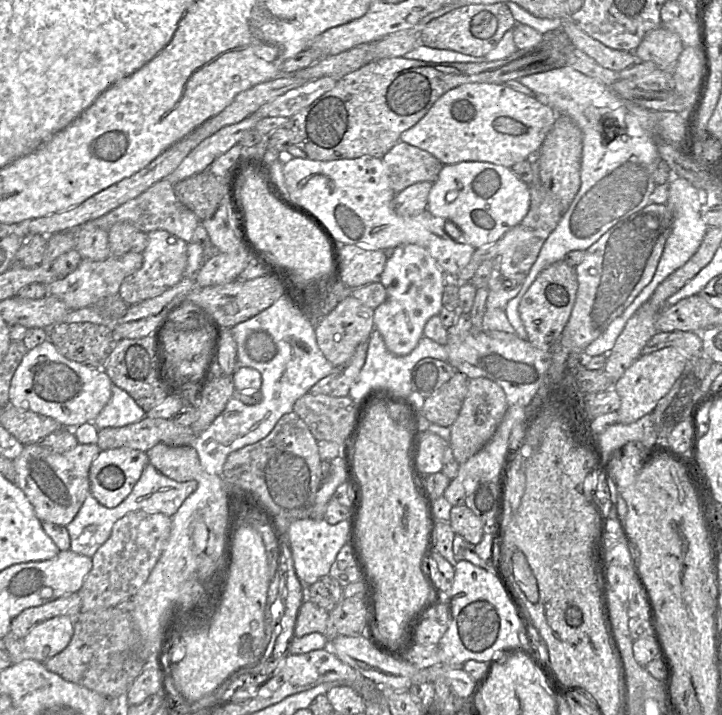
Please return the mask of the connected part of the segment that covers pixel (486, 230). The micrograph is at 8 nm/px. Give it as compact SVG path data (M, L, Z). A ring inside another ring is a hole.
M467 161L443 166L433 183L426 208L432 215L453 222L462 231L464 241L477 249L495 243L519 224L529 211L530 201L529 185L519 179L511 168L487 162Z

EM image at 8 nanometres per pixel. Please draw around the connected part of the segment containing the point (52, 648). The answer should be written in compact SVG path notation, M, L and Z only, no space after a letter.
M56 616L36 624L22 639L27 658L44 663L61 652L73 635L71 616Z

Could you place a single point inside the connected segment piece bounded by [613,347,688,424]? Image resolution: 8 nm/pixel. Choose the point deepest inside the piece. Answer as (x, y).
(650, 377)

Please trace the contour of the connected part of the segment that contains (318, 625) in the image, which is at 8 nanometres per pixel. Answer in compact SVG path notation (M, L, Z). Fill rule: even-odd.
M305 599L297 616L294 637L301 638L310 633L320 633L328 641L338 636L329 611Z

